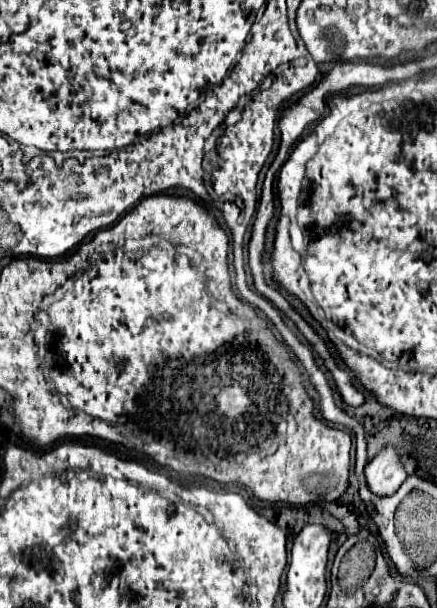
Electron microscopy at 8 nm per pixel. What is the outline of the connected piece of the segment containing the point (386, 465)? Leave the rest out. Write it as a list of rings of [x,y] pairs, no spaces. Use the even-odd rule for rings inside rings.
[[[396,447],[382,449],[374,461],[370,461],[364,469],[366,485],[374,495],[394,495],[398,487],[406,479],[406,471],[398,459]]]

